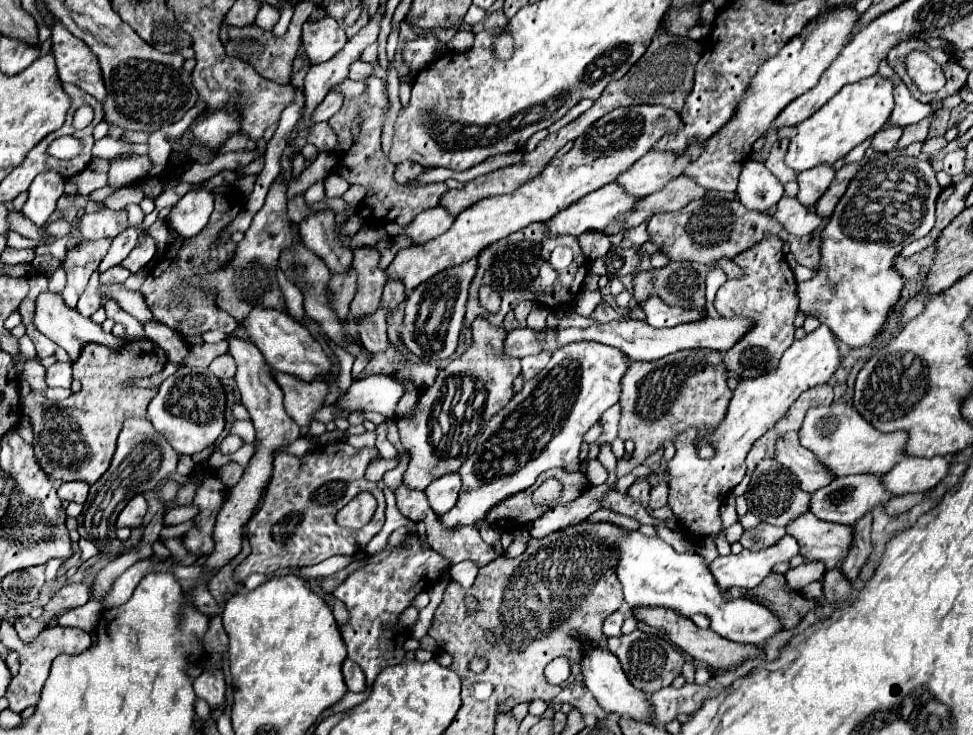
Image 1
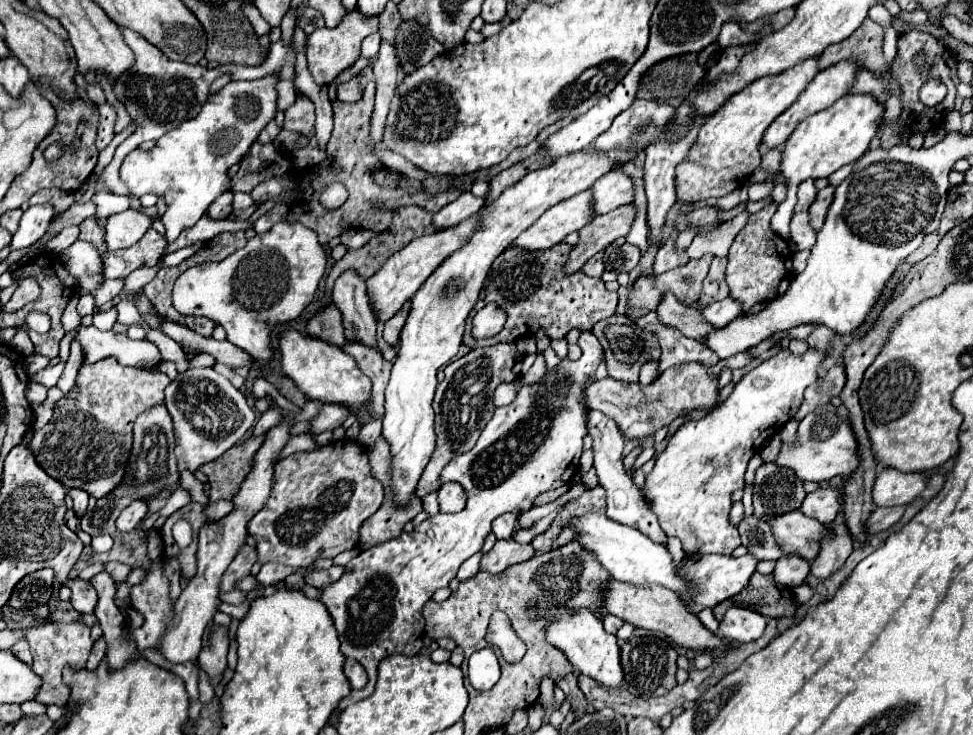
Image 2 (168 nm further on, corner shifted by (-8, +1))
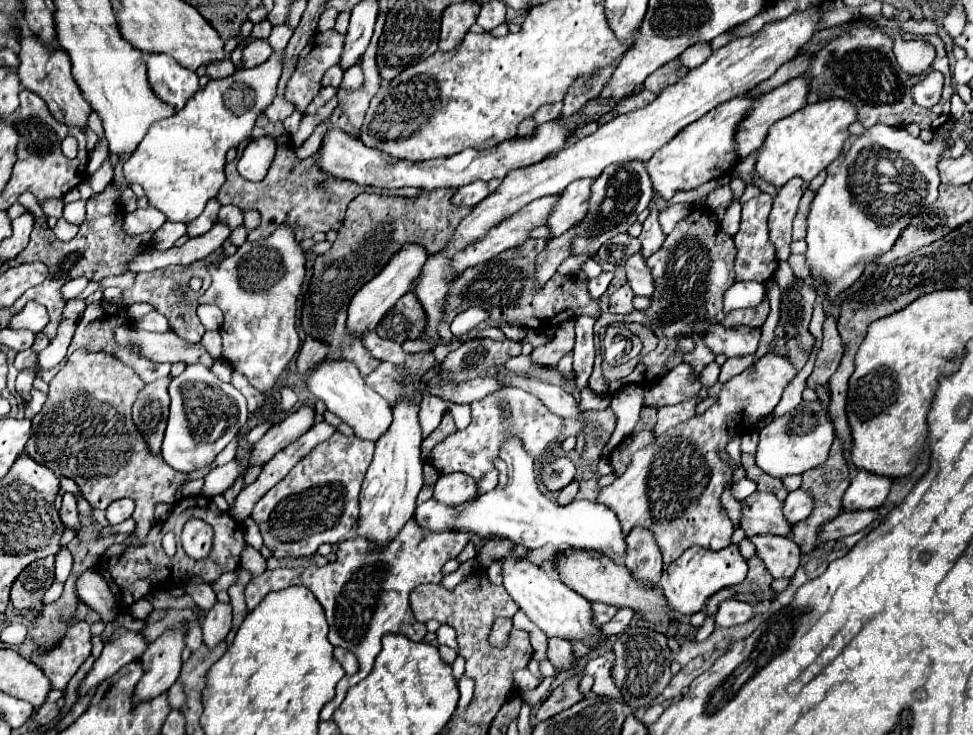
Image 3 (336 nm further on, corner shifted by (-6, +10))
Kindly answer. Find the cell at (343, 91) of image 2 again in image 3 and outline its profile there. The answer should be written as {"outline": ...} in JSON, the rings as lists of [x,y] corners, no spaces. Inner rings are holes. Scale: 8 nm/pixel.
{"outline":[[[322,88],[320,94],[310,102],[310,106],[308,106],[306,112],[308,112],[308,114],[314,114],[314,112],[316,112],[320,106],[324,106],[334,94],[336,94],[336,88]]]}

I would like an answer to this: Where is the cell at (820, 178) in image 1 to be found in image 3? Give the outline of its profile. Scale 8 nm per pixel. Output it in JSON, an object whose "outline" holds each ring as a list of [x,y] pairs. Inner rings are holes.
{"outline":[[[792,178],[782,186],[774,198],[772,212],[768,216],[770,242],[776,248],[778,260],[788,260],[790,244],[792,244],[792,220],[798,210],[798,202],[802,198],[802,180]]]}

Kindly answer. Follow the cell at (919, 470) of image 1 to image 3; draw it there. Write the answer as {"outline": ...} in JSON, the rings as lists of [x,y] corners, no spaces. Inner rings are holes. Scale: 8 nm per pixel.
{"outline":[[[856,472],[848,490],[842,496],[842,510],[874,510],[882,506],[890,492],[890,478],[880,478],[878,474],[870,472]]]}

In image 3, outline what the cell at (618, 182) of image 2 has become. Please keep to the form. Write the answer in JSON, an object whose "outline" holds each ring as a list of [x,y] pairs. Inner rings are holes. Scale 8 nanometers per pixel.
{"outline":[[[582,178],[566,186],[566,190],[562,190],[546,222],[550,230],[550,238],[562,236],[568,228],[572,228],[578,222],[578,218],[582,218],[582,214],[586,212],[586,198],[590,196],[590,182],[594,182],[594,178],[592,180]]]}

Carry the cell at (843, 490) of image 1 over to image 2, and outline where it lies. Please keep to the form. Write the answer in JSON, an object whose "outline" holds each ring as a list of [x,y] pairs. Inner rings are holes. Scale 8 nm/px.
{"outline":[[[828,485],[814,493],[808,493],[800,509],[804,511],[804,515],[830,525],[842,511],[842,507],[844,507],[844,489]]]}

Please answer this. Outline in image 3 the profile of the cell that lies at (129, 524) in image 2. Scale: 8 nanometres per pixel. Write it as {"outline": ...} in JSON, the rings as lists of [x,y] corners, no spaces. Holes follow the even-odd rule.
{"outline":[[[120,498],[120,500],[114,500],[108,508],[106,508],[106,520],[114,526],[114,524],[120,524],[124,522],[126,518],[130,518],[134,512],[134,500],[130,498]]]}

